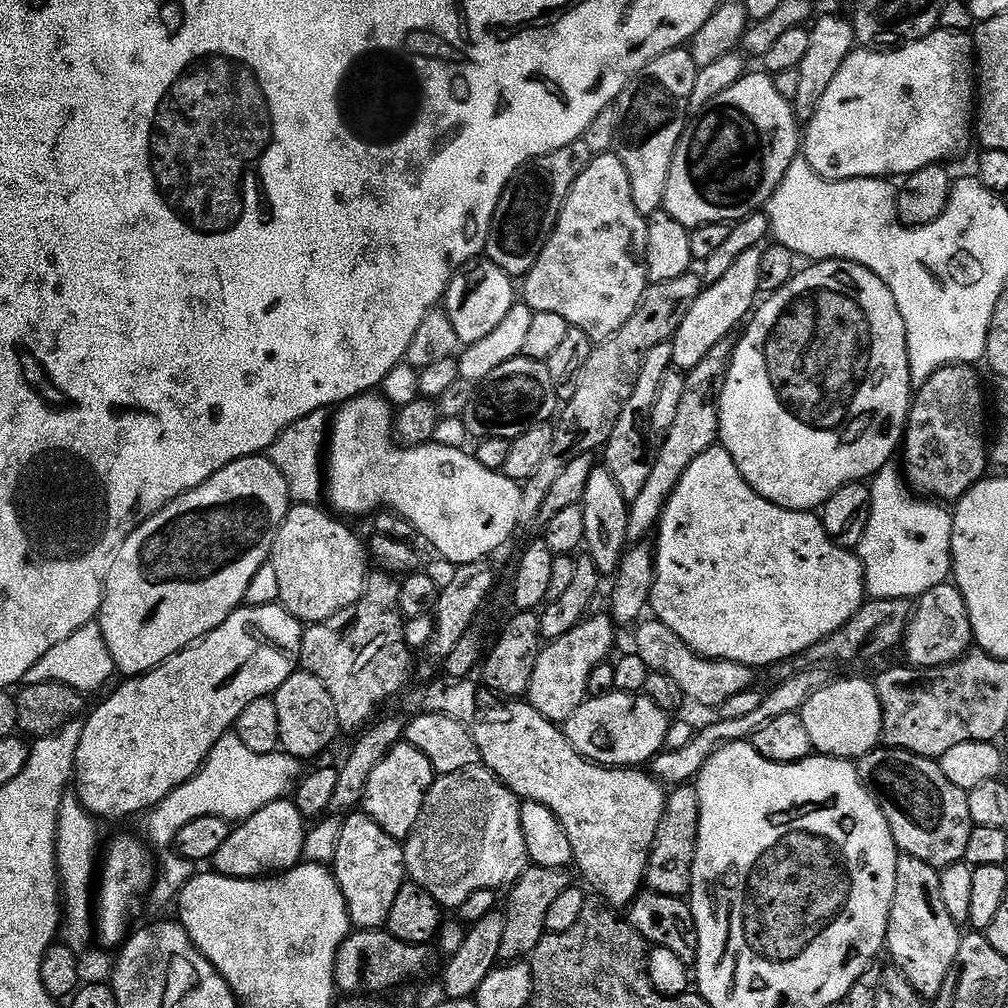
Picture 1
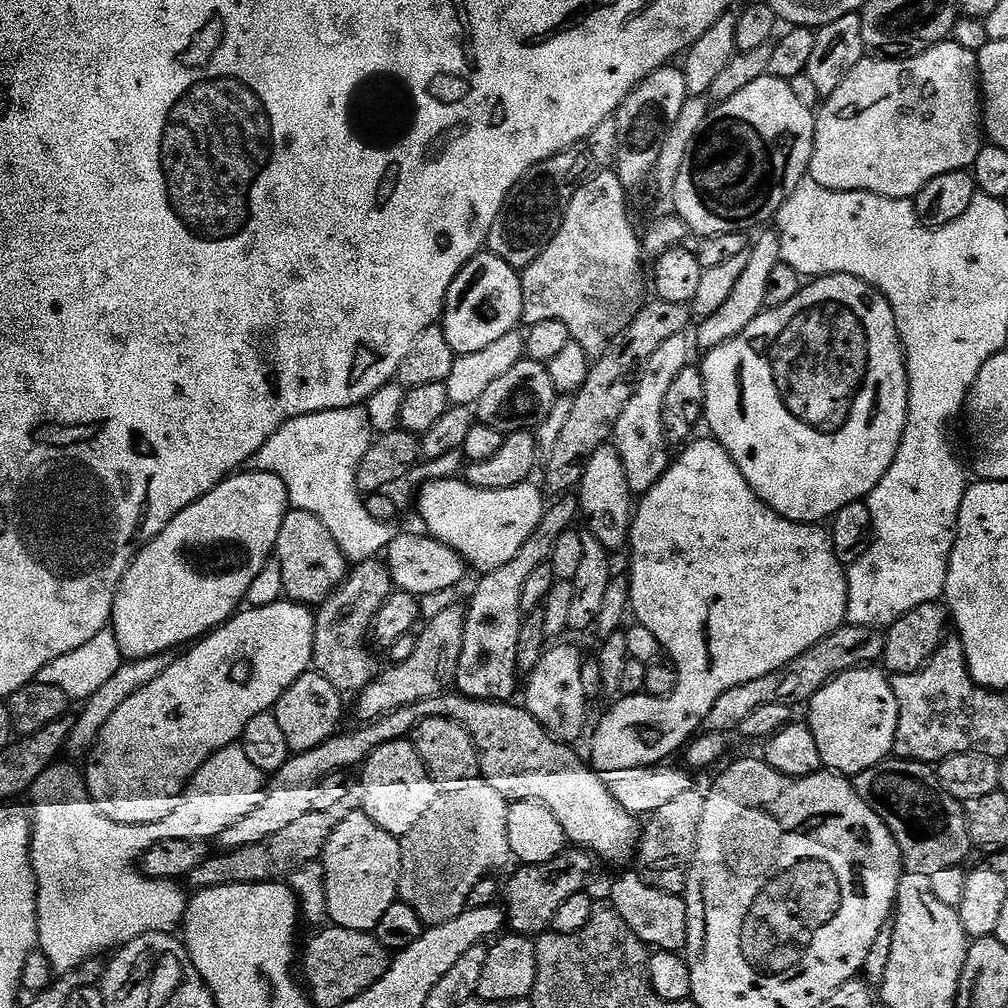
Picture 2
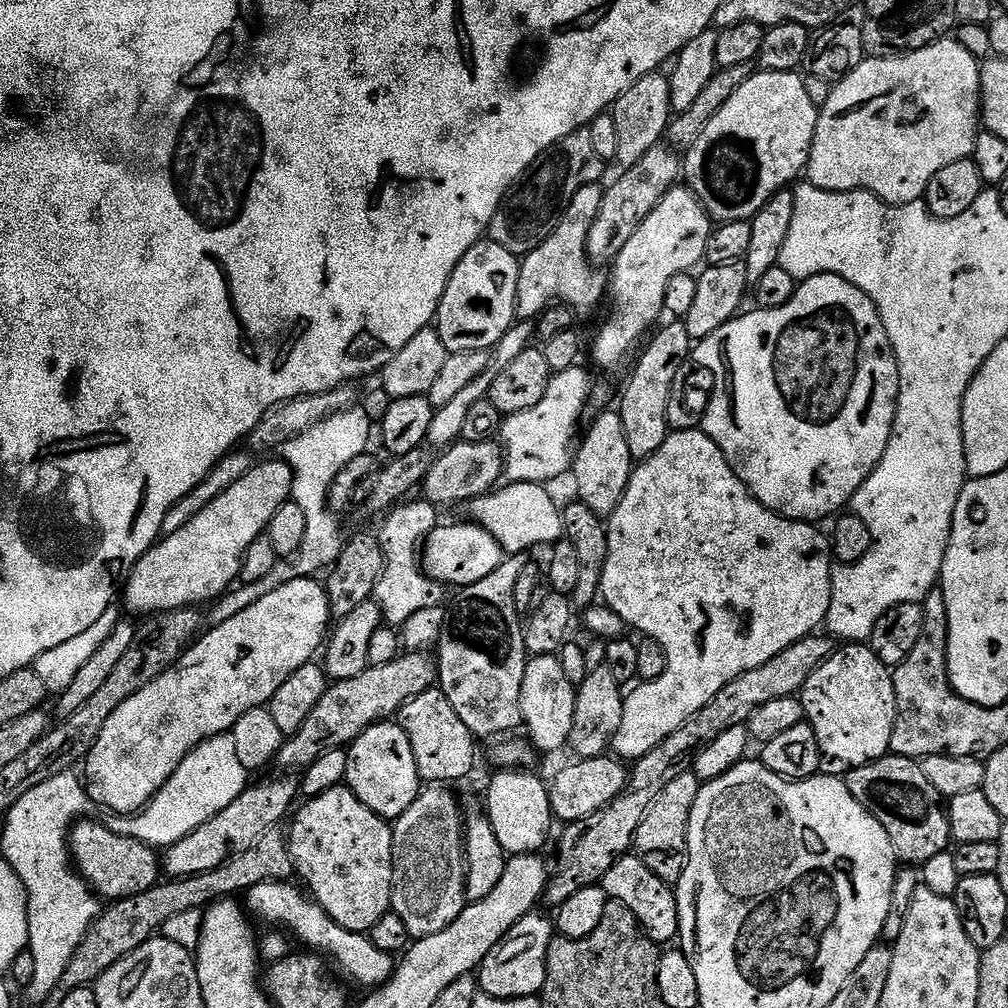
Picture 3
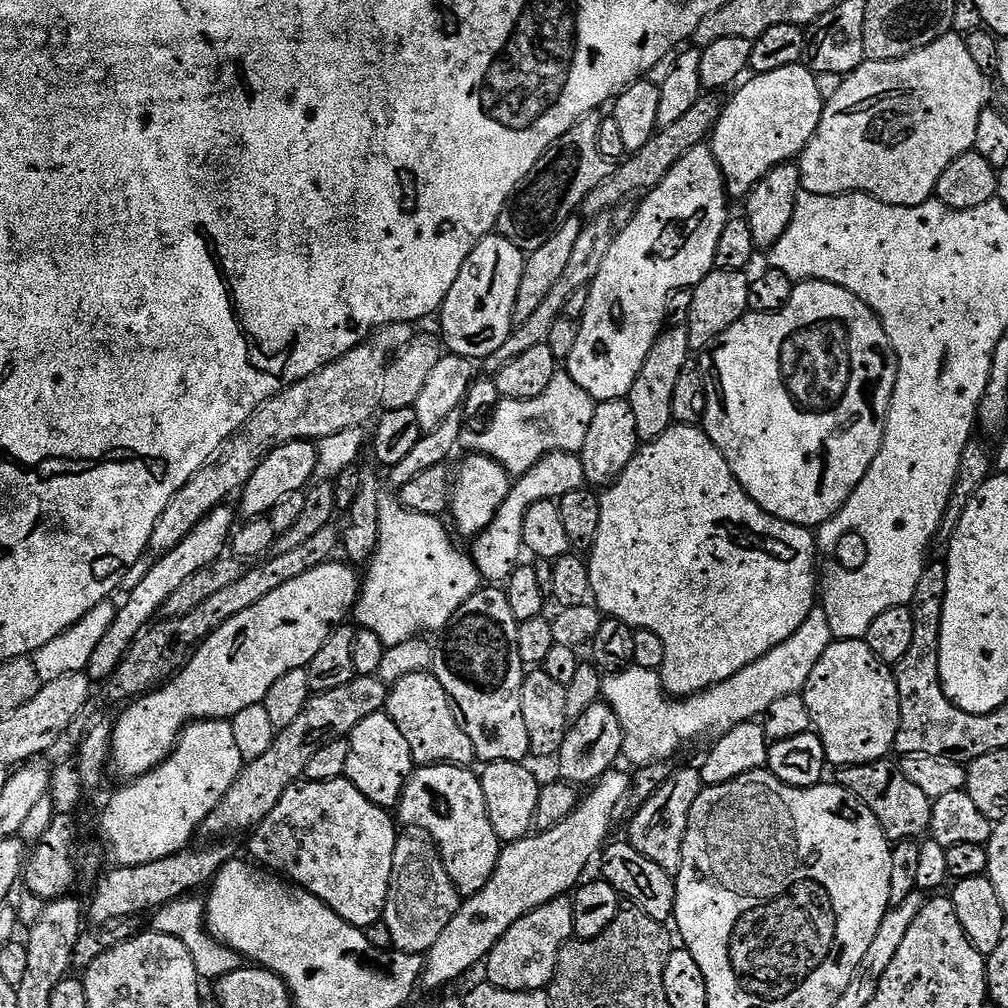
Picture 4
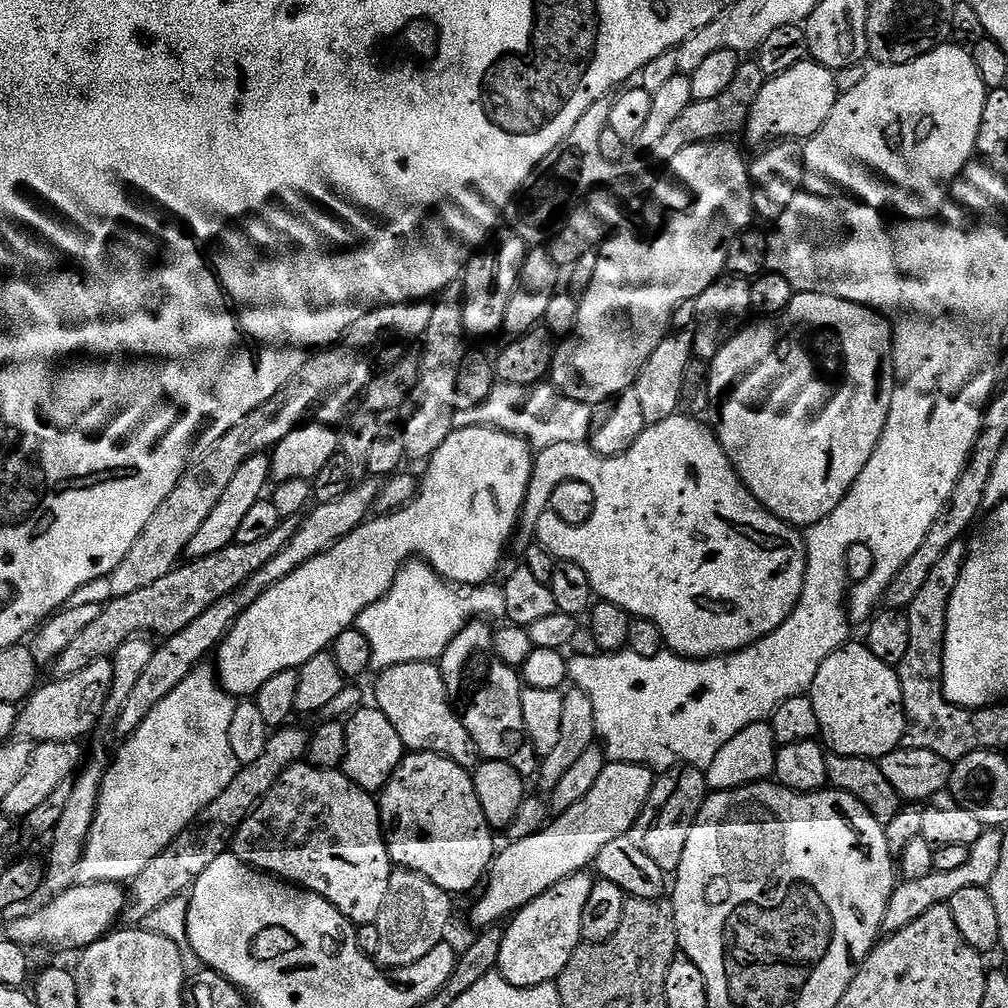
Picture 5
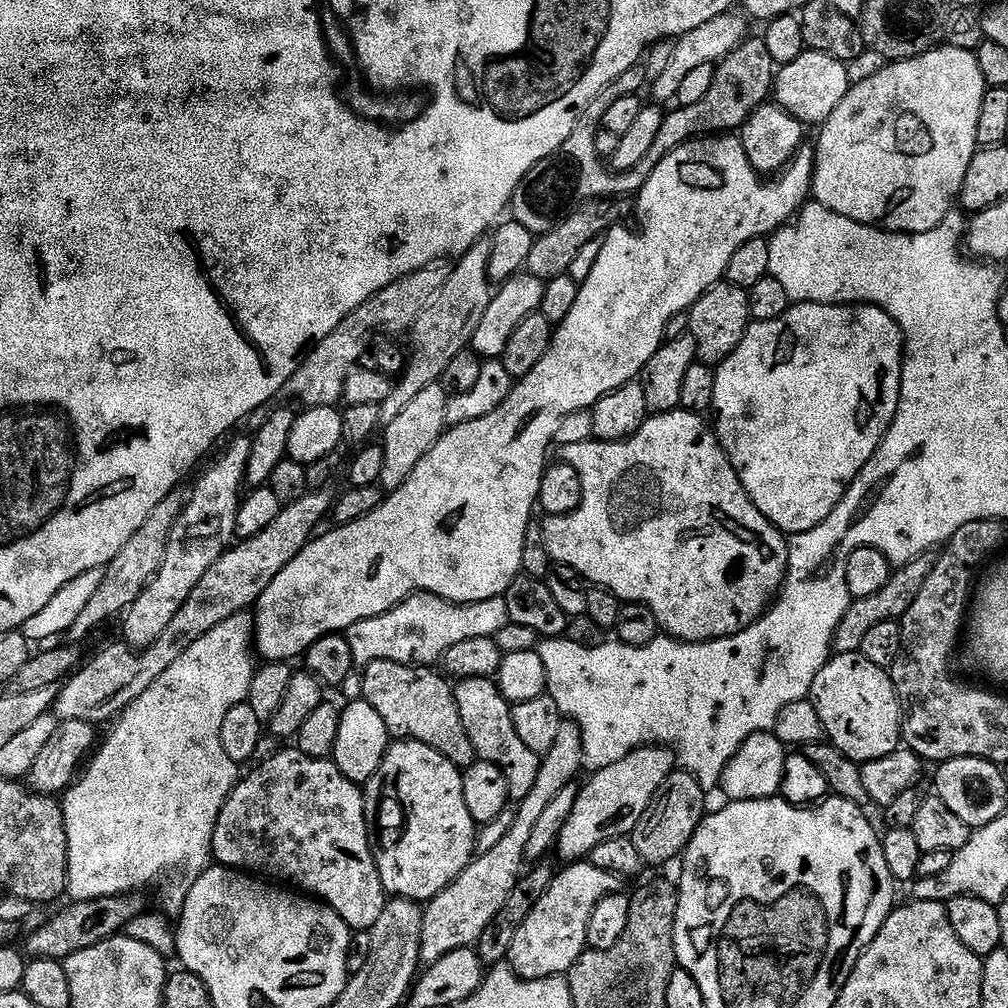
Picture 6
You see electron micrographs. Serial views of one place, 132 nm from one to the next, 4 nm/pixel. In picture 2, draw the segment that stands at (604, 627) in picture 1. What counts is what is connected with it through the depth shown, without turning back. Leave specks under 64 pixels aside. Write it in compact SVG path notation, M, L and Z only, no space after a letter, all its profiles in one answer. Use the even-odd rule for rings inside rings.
M560 644L541 655L538 663L527 673L528 689L523 707L544 727L545 732L561 742L576 742L584 732L586 699L582 684L582 653L568 644Z

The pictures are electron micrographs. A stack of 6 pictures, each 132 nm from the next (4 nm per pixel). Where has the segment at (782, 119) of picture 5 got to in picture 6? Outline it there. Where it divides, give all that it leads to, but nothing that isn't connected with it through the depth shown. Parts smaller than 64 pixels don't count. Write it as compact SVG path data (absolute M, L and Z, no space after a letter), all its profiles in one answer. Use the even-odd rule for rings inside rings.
M805 50L798 58L794 58L794 62L783 65L777 71L774 77L774 100L805 126L820 126L830 118L830 114L834 114L838 102L842 102L849 87L848 65L845 61Z

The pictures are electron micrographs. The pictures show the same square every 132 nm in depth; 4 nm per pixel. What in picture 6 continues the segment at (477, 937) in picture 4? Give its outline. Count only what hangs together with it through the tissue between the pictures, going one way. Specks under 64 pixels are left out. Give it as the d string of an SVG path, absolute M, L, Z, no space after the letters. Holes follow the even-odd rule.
M663 746L640 748L631 752L622 762L606 766L601 772L591 773L584 788L577 791L574 810L560 831L558 853L564 862L580 862L587 858L601 842L610 842L610 838L631 837L638 818L646 814L652 796L662 786L666 777L674 771L674 756Z

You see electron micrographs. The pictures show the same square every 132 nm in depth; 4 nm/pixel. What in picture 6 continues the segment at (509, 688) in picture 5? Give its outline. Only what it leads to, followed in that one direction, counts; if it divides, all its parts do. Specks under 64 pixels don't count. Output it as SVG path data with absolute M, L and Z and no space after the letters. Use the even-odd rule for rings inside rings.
M495 679L461 680L455 685L456 705L462 718L462 726L474 746L479 759L490 762L502 770L506 776L506 790L509 801L519 802L534 790L534 782L538 779L541 757L518 738L518 730L514 730L512 705L498 690Z

